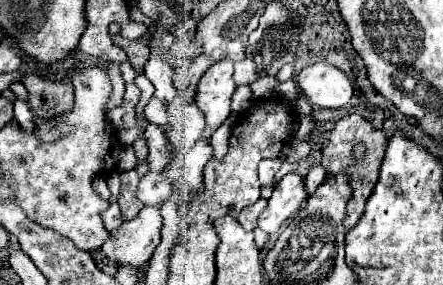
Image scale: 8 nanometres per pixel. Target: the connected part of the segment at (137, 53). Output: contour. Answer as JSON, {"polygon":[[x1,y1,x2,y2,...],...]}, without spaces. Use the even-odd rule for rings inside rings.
{"polygon":[[118,32,116,36,112,36,112,40,114,40,114,44,118,44,126,52,126,56,132,62,132,68,136,70,136,74,142,74,144,72,144,64,146,64,148,56,150,56,150,46,148,46,150,32,146,32,138,40,128,40]]}

